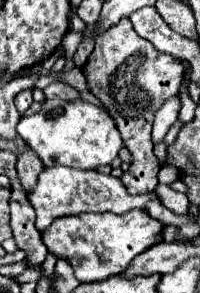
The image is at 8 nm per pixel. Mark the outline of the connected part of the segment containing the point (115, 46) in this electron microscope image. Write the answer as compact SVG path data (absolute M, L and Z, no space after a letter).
M128 17L102 31L94 43L94 51L82 67L82 73L90 91L108 109L108 115L114 119L122 135L124 147L132 155L130 169L122 173L120 181L130 195L150 193L158 185L157 176L161 169L161 163L153 153L152 119L154 113L160 109L160 103L164 103L164 99L178 95L184 67L172 55L160 53L156 47L152 47L150 41L138 37Z

